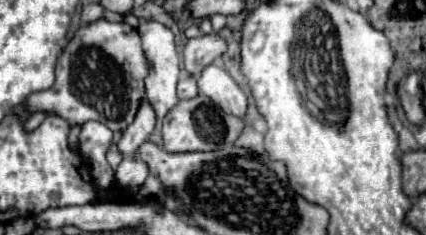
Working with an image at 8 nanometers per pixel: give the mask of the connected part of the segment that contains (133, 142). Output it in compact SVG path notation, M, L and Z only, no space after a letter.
M143 97L131 127L127 127L127 131L123 131L123 139L117 143L119 151L123 155L133 157L135 151L139 149L139 145L149 139L153 129L155 129L155 111L153 111L151 103L147 103L147 99Z

